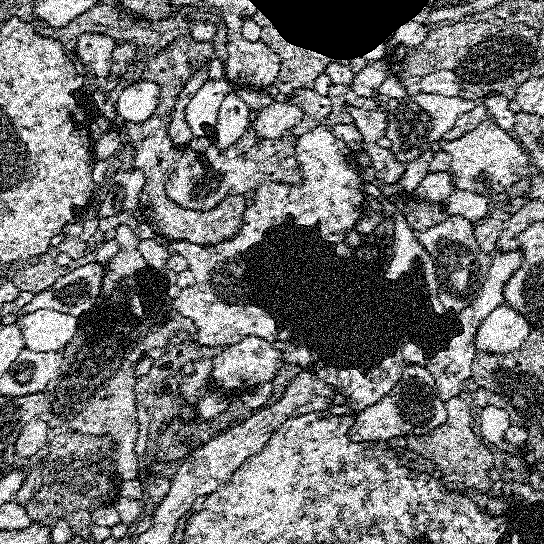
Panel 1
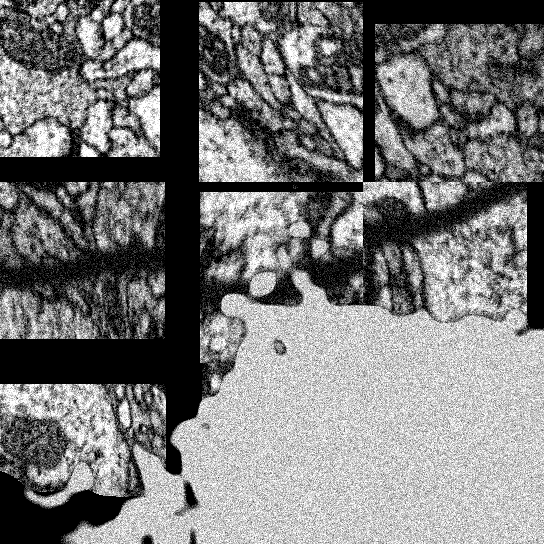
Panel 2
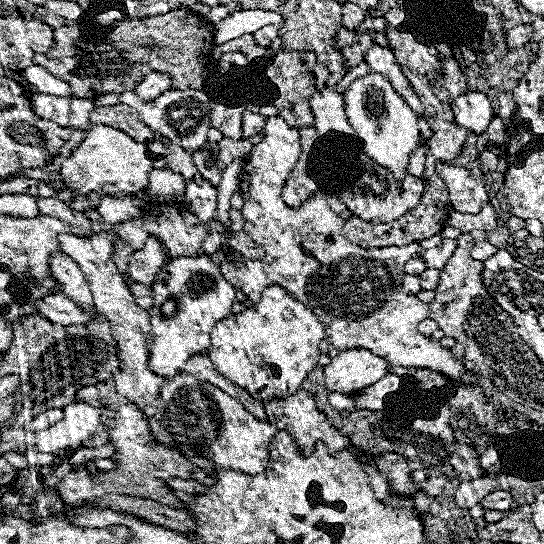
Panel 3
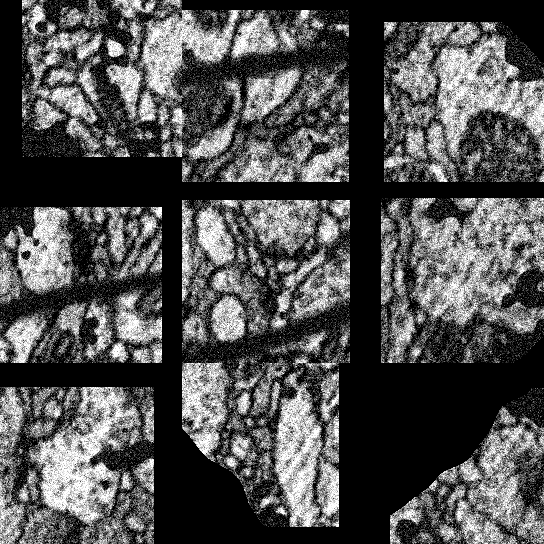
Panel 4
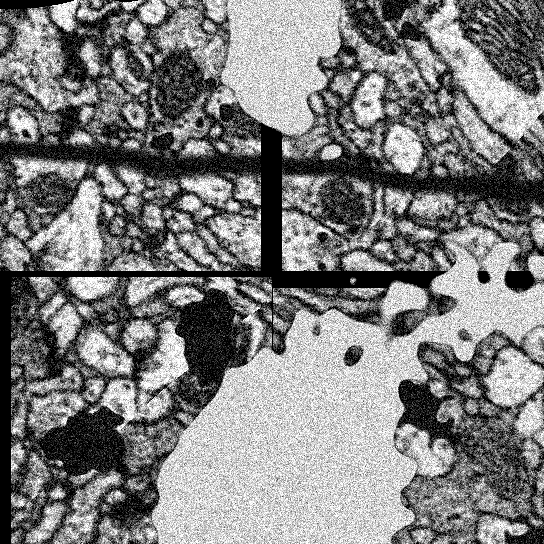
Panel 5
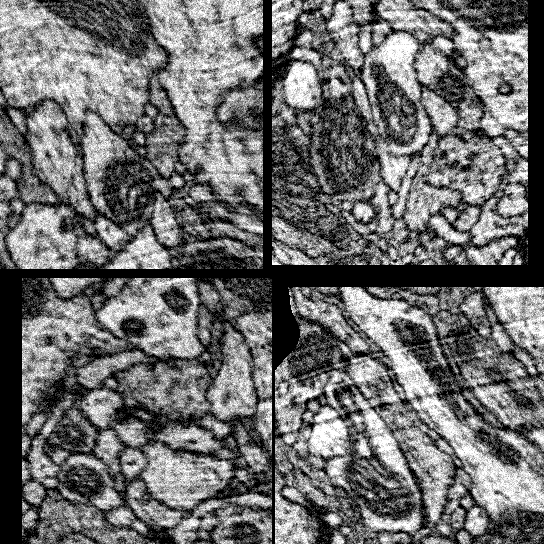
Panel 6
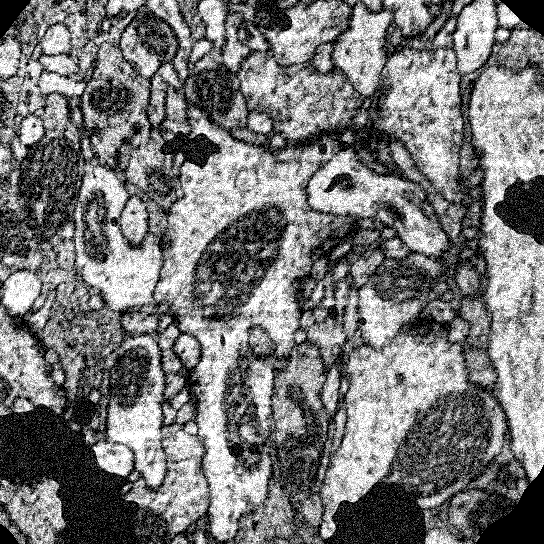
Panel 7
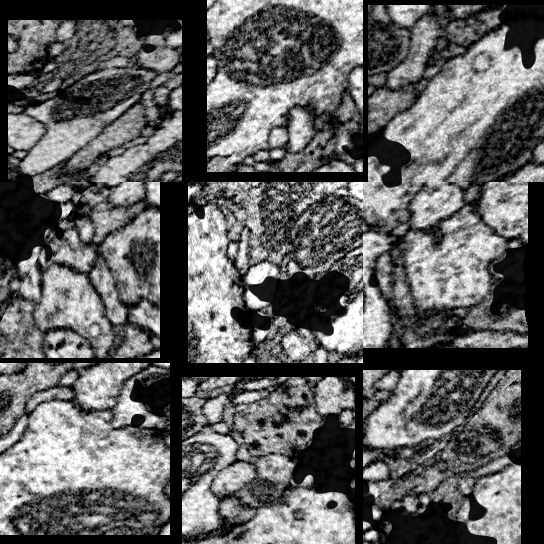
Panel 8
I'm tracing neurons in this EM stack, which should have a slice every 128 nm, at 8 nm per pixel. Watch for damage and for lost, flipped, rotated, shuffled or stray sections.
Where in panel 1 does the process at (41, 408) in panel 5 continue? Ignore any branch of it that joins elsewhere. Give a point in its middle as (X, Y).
(461, 458)

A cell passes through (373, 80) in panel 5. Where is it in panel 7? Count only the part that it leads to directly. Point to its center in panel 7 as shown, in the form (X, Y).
(31, 129)

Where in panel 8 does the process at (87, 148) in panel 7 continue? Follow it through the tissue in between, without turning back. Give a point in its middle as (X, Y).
(251, 396)

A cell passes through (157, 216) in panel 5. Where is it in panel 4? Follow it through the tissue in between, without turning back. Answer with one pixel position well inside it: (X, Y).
(97, 212)

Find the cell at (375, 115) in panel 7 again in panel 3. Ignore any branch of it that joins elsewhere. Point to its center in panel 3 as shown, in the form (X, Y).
(64, 269)

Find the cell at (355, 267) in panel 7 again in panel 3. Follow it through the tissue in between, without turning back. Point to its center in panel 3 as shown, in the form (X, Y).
(299, 416)

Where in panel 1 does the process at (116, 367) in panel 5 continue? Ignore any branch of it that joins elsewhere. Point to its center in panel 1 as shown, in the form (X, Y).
(502, 331)

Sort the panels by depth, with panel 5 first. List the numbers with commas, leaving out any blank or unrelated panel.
5, 4, 2, 1, 3, 6, 8, 7

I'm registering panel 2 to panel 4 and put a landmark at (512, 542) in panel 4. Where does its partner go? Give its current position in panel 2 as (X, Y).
(42, 114)

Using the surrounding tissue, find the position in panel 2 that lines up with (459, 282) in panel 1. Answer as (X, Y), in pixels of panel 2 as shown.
(348, 70)

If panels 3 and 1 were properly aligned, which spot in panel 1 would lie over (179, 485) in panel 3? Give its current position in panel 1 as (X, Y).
(418, 466)

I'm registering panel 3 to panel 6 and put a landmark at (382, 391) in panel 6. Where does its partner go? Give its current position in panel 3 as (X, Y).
(513, 360)

